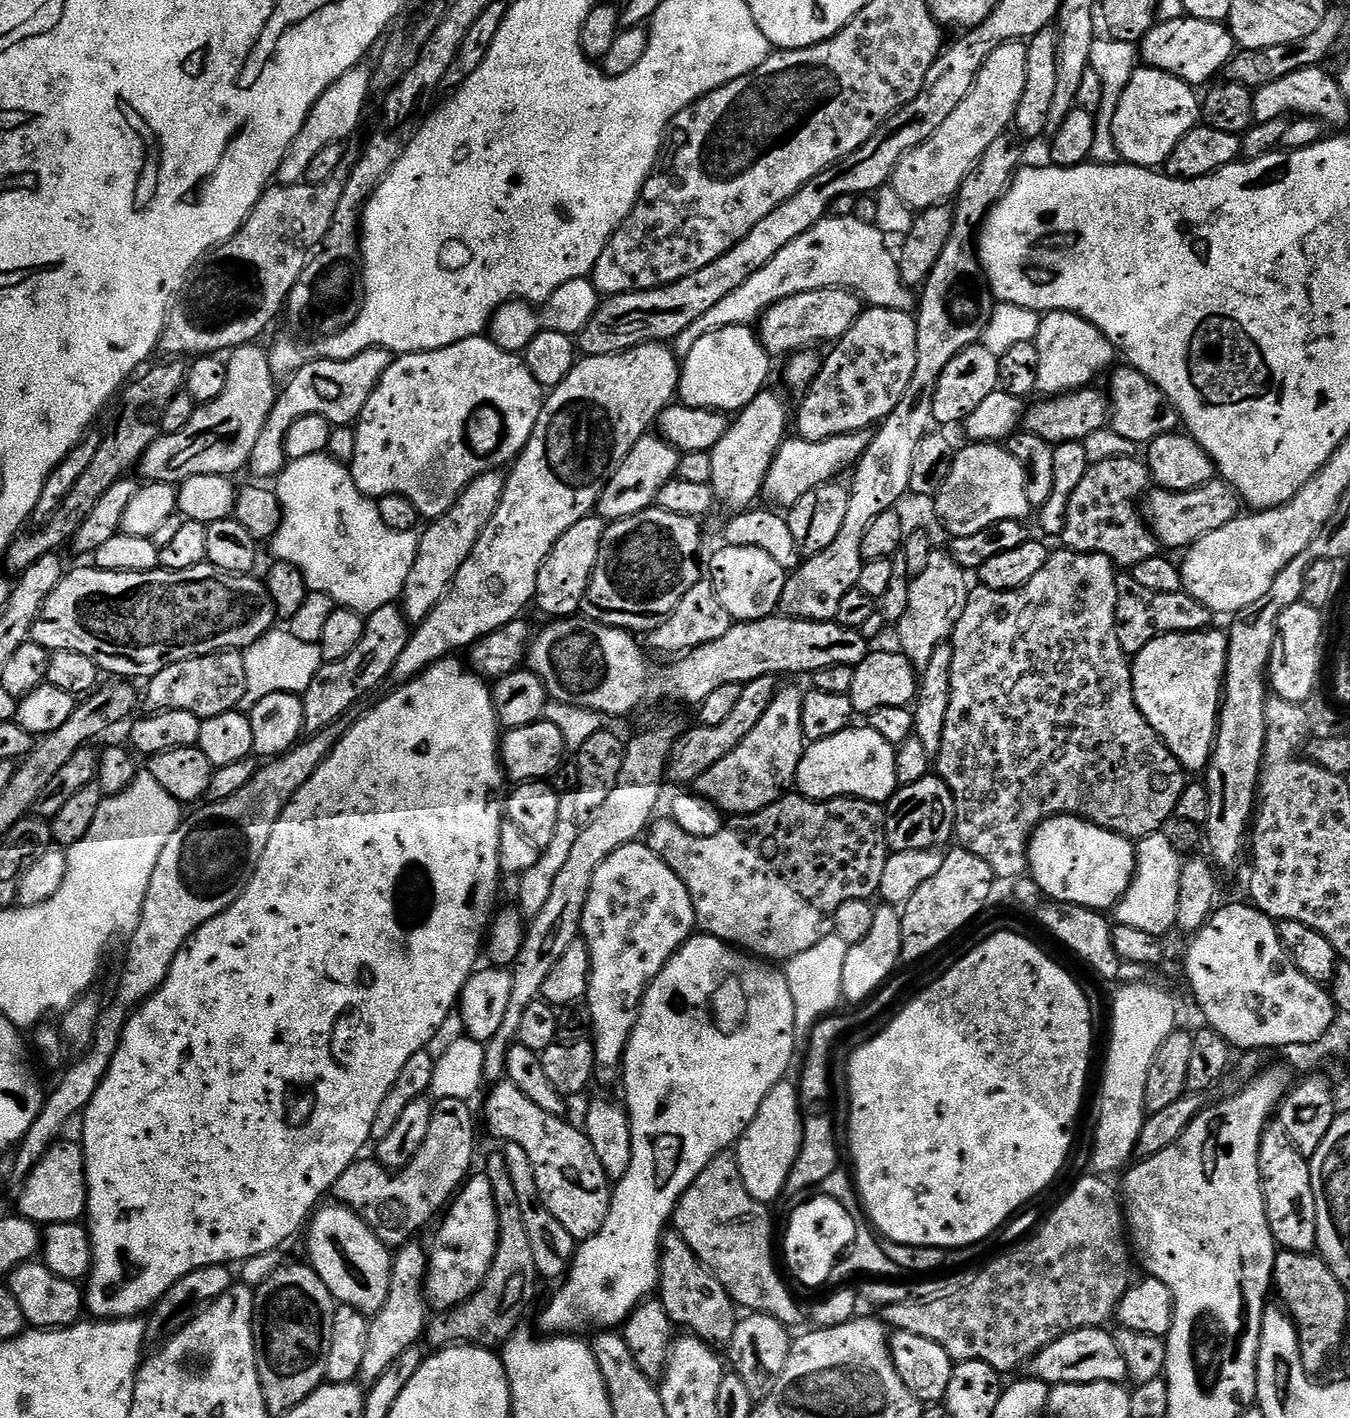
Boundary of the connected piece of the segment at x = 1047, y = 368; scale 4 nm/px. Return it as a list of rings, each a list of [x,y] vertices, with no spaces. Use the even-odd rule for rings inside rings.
[[[1074,312],[1047,313],[1041,319],[1034,343],[1038,350],[1036,392],[1045,397],[1073,393],[1076,389],[1089,387],[1099,372],[1107,373],[1113,367],[1112,359],[1117,359],[1118,356],[1111,342],[1089,320],[1084,320]]]

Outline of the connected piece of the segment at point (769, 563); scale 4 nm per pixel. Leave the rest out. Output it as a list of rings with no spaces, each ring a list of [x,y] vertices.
[[[720,546],[720,549],[713,554],[712,561],[709,564],[707,561],[706,572],[718,594],[718,602],[726,606],[726,614],[730,614],[736,622],[761,620],[773,615],[779,609],[782,590],[789,578],[789,573],[784,572],[782,566],[778,566],[778,562],[774,562],[774,558],[766,554],[766,550],[758,550],[750,546]]]

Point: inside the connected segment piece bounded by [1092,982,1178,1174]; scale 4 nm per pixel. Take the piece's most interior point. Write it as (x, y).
(1143, 1016)

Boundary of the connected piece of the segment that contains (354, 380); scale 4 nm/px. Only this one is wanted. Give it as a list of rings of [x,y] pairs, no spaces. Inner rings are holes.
[[[371,348],[349,360],[313,358],[292,373],[285,383],[289,384],[279,389],[274,406],[270,410],[270,418],[266,418],[266,426],[262,426],[258,442],[254,442],[247,471],[253,472],[256,475],[253,477],[260,482],[271,481],[284,471],[286,430],[290,430],[290,426],[294,426],[298,418],[321,416],[333,426],[348,426],[359,420],[370,394],[374,394],[382,374],[386,374],[393,359],[393,353],[387,352],[385,348]]]

